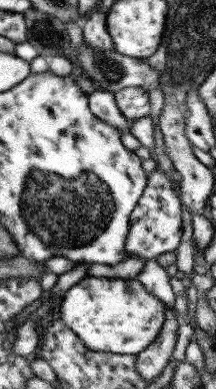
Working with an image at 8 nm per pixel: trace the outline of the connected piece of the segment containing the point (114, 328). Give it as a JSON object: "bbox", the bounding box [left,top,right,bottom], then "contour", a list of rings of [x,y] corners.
{"bbox":[60,277,165,355],"contour":[[[83,277],[62,295],[60,318],[95,352],[136,355],[155,341],[163,321],[165,304],[135,279]]]}

